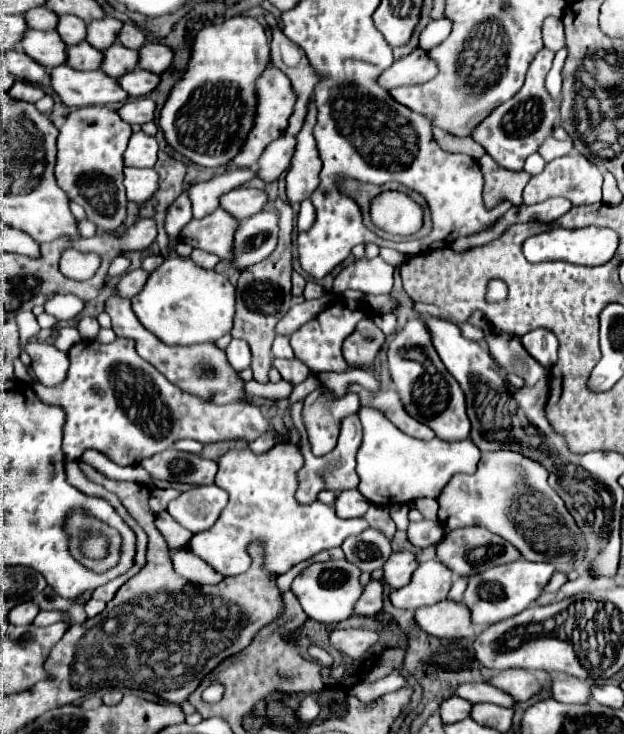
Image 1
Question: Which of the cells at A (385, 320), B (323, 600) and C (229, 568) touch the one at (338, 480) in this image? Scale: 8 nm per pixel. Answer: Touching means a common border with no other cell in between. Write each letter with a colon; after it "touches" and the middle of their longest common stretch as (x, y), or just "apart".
A: apart
B: apart
C: touches (297, 480)

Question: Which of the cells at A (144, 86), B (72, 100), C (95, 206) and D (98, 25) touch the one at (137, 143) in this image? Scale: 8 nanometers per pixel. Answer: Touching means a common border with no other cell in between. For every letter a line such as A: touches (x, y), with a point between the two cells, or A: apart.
A: apart
B: apart
C: touches (125, 150)
D: apart

